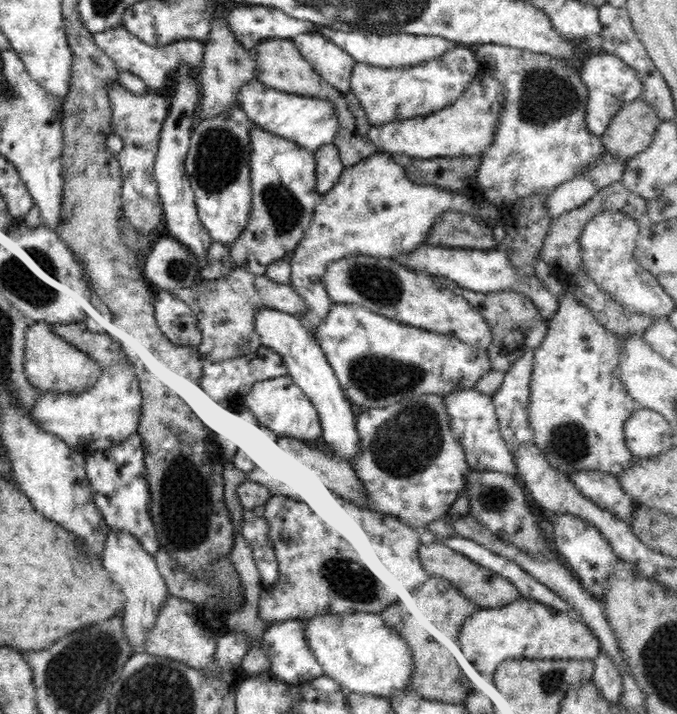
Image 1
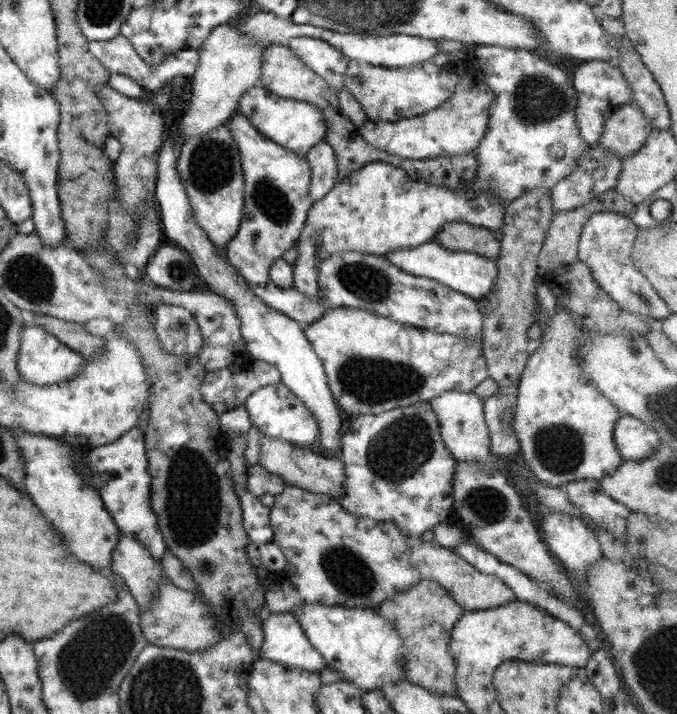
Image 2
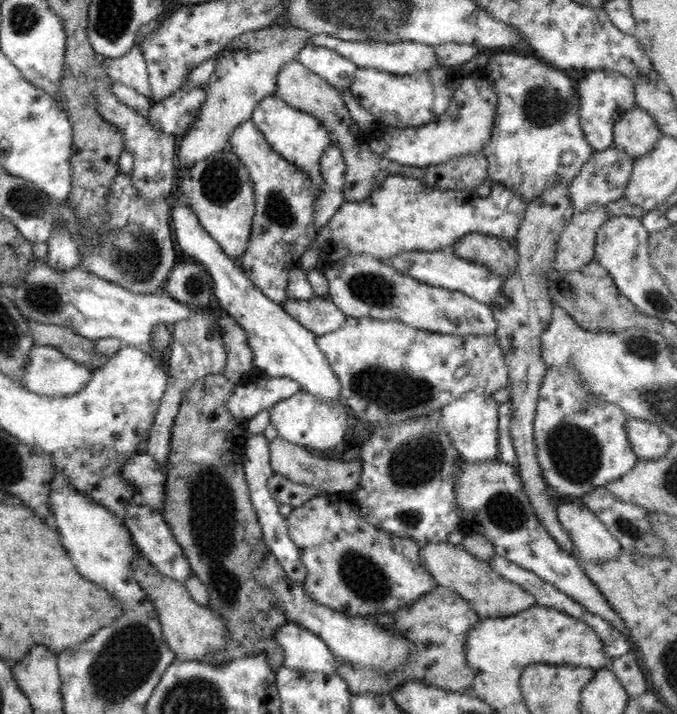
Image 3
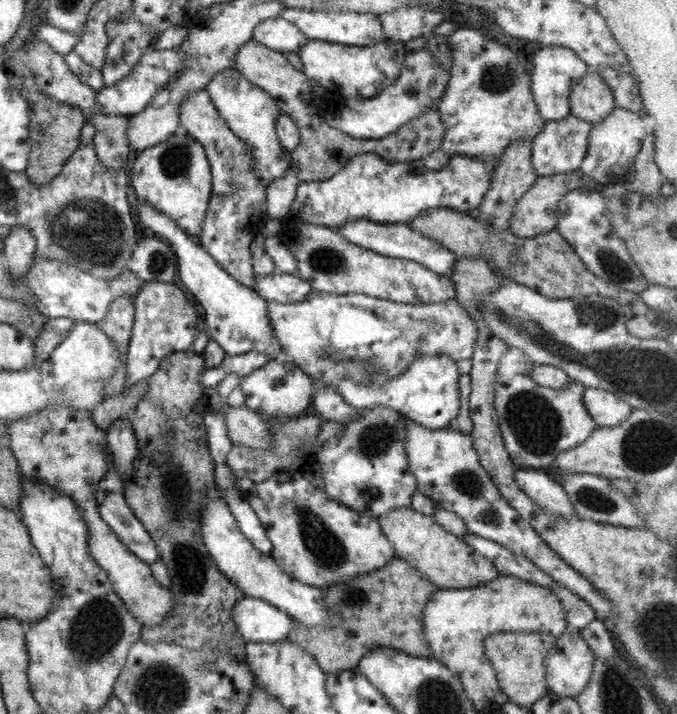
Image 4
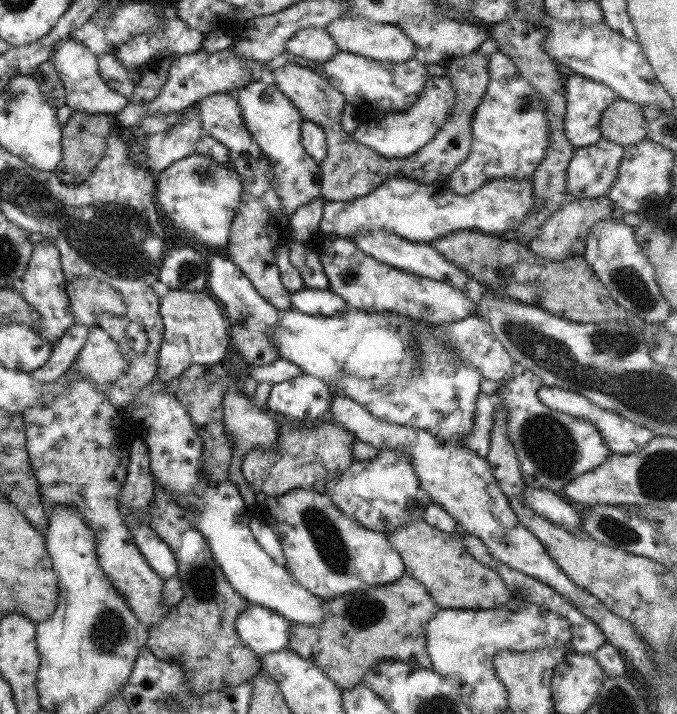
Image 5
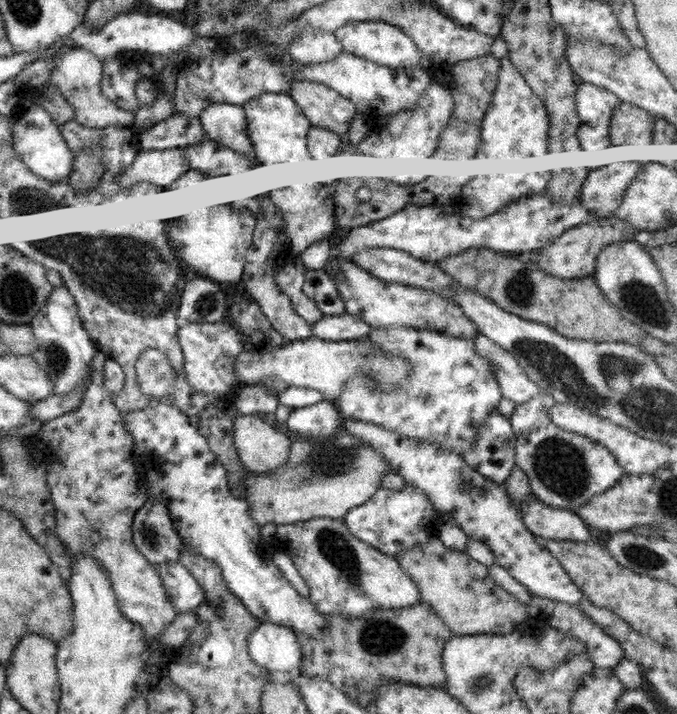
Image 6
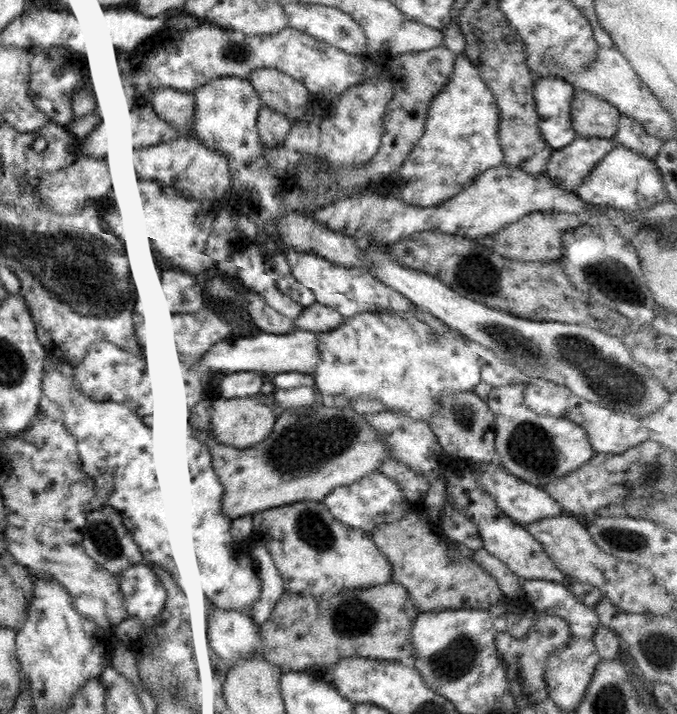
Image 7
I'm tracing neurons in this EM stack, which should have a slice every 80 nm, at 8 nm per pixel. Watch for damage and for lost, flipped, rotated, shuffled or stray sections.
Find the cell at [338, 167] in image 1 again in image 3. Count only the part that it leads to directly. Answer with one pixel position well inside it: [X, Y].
[332, 164]

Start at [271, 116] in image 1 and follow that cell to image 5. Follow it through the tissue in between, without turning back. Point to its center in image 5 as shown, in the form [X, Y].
[277, 128]

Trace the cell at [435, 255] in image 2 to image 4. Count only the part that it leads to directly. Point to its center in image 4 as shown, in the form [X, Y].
[399, 241]

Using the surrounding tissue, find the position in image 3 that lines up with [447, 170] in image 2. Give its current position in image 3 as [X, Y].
[459, 178]

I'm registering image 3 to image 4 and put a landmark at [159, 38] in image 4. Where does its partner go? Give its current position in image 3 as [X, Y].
[203, 62]

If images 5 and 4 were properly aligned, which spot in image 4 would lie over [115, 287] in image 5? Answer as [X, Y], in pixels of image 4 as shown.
[90, 280]

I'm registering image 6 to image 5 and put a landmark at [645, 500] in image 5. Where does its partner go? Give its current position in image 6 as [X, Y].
[663, 521]

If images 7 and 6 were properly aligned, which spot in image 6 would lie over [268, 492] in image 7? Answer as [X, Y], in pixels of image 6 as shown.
[286, 509]

